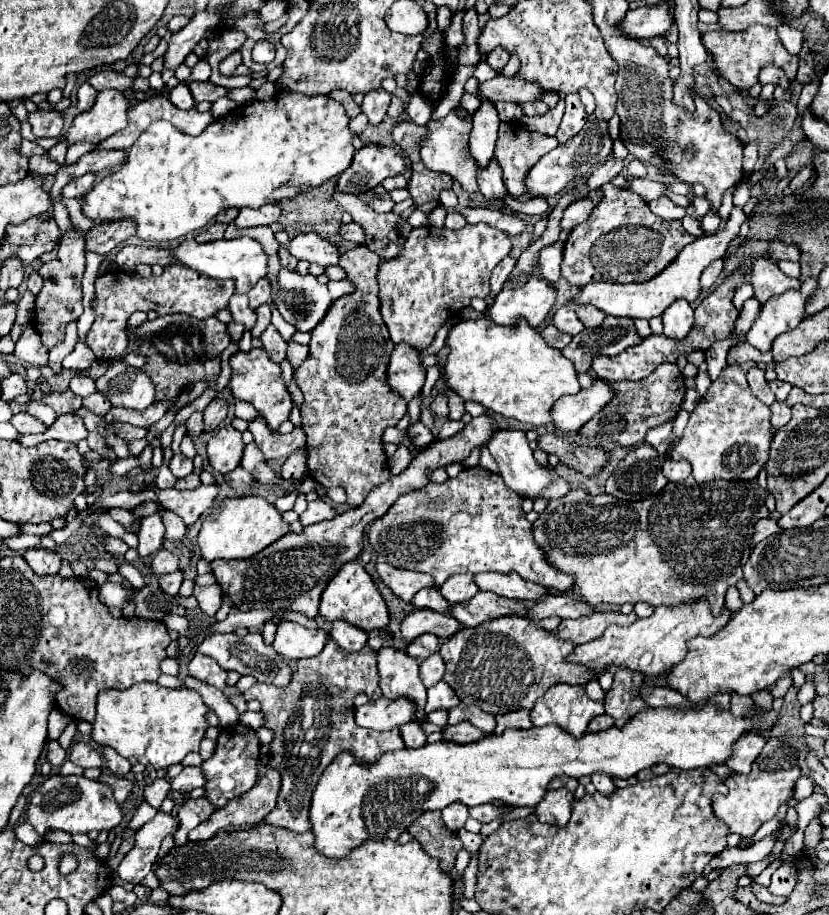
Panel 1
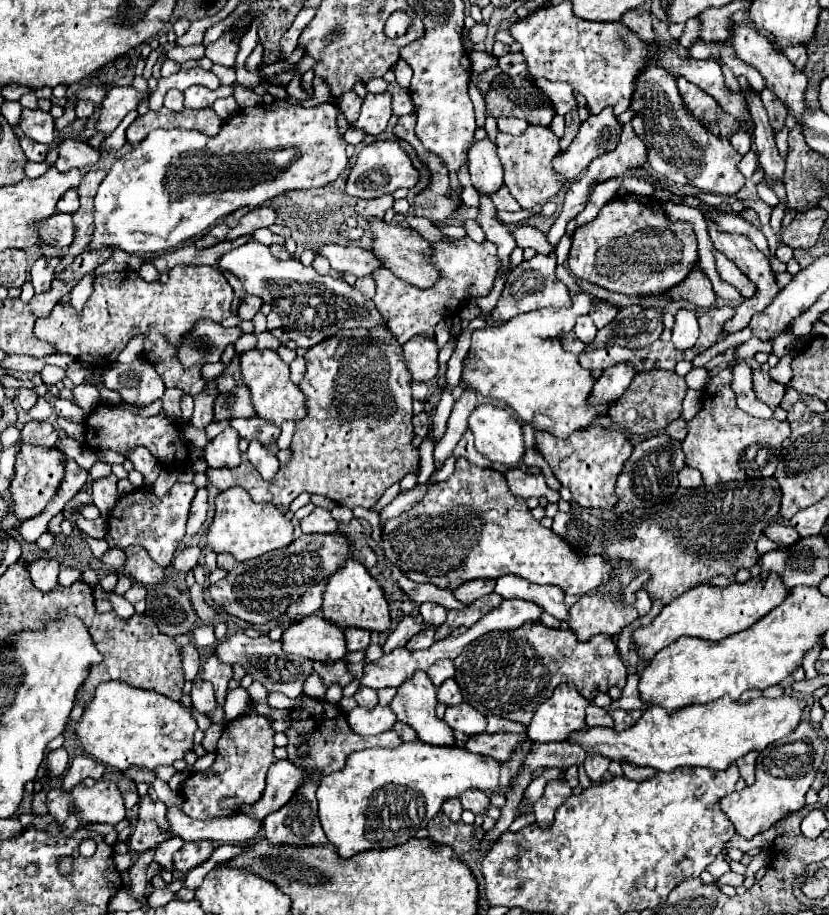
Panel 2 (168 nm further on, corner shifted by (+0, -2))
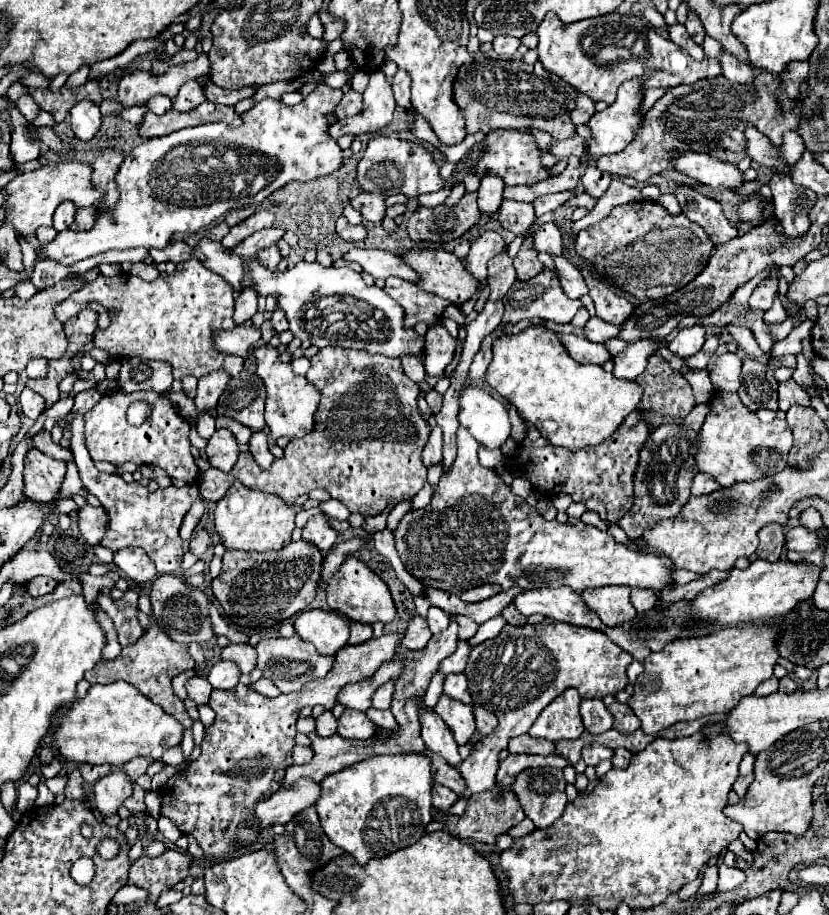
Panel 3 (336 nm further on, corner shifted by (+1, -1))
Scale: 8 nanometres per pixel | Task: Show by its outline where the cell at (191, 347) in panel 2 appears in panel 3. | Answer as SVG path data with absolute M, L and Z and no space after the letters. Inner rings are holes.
M234 327L232 331L214 331L214 343L220 353L238 355L242 359L250 357L252 349L260 341L260 329L258 327Z

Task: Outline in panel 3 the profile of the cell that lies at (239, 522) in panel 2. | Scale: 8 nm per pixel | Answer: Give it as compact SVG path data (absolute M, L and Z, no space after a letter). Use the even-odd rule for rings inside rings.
M234 481L224 499L216 503L216 531L222 537L222 543L228 549L242 549L242 551L268 551L268 549L282 549L284 543L290 541L294 531L294 517L296 507L284 503L274 493L254 491L240 481Z

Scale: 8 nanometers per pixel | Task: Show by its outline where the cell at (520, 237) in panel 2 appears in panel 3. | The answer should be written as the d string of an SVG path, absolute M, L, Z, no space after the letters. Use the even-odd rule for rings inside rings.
M554 257L554 263L556 263L556 269L560 273L562 289L568 297L580 299L582 295L588 295L588 285L574 265L570 265L564 257Z

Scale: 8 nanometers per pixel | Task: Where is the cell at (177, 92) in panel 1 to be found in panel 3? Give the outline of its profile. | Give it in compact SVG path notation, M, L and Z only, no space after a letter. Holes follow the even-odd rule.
M156 95L156 97L150 97L150 101L146 101L144 107L156 115L162 115L164 111L172 109L172 99L164 97L164 95Z

